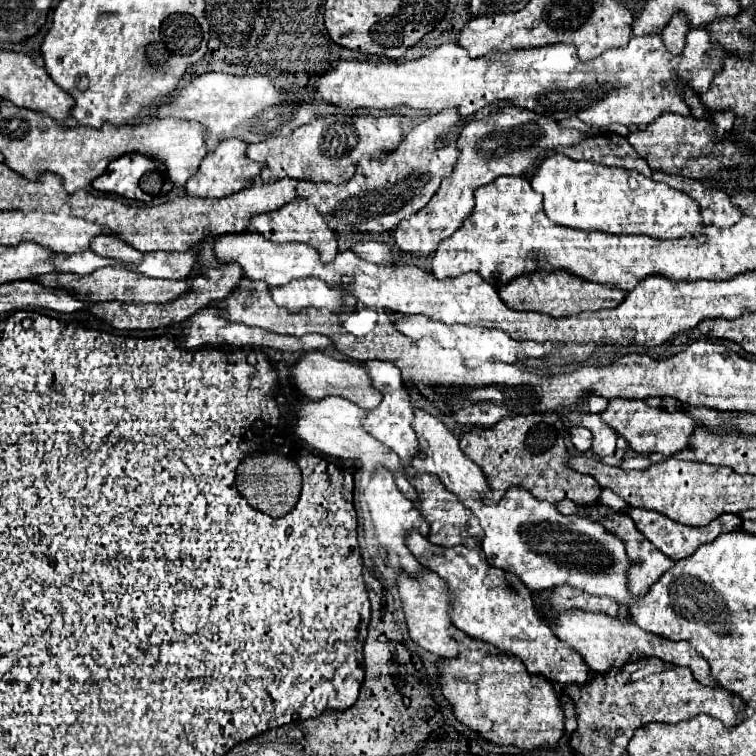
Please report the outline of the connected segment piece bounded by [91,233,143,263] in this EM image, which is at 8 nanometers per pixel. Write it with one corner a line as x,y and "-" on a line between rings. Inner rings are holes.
101,233
97,237
91,239
91,249
99,255
105,257
115,257
119,261
129,261
129,263
139,263
143,253
139,253
137,249
133,249
131,245
125,245
125,241
121,241
119,237

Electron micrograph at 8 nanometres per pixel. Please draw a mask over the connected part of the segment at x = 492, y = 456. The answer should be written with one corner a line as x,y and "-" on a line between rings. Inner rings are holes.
533,413
525,417
505,417
493,427
473,427
473,431
465,433
459,441
459,447
461,451
465,451
467,457
471,457
473,463
483,469
489,481
489,493
485,495
485,503
501,499
505,495
505,489
509,487
529,489
533,497
549,503
557,503
565,497
575,501
577,505
595,503
601,495
601,487
597,485
597,481
593,481
593,477
571,471
565,465
571,453
565,447
563,431
563,421
557,413

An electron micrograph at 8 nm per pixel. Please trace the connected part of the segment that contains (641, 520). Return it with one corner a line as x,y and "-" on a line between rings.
629,507
625,513
635,521
637,529
639,529
659,551
663,551
663,553
665,553
667,557
671,557
673,561
679,561
679,559
689,557
689,555
691,555
699,545
703,545
703,543
711,543
711,541
719,535
719,523
723,523
725,531
729,531
729,533
741,529
741,517
739,517
739,515
721,515
721,517
717,517
715,521
711,521
709,525
705,525
705,527
689,527
689,525
681,525
681,523
677,523
677,521
671,521
669,517
665,517
665,515
661,515
661,513
653,513
653,511
649,511
649,509
635,509
635,507

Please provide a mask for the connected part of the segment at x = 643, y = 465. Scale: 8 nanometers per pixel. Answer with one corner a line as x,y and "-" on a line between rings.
637,455
637,457
631,457
631,459
623,459
619,467
621,467
621,469
637,469
637,471
643,471
643,469
647,469
649,465
651,465
649,457

